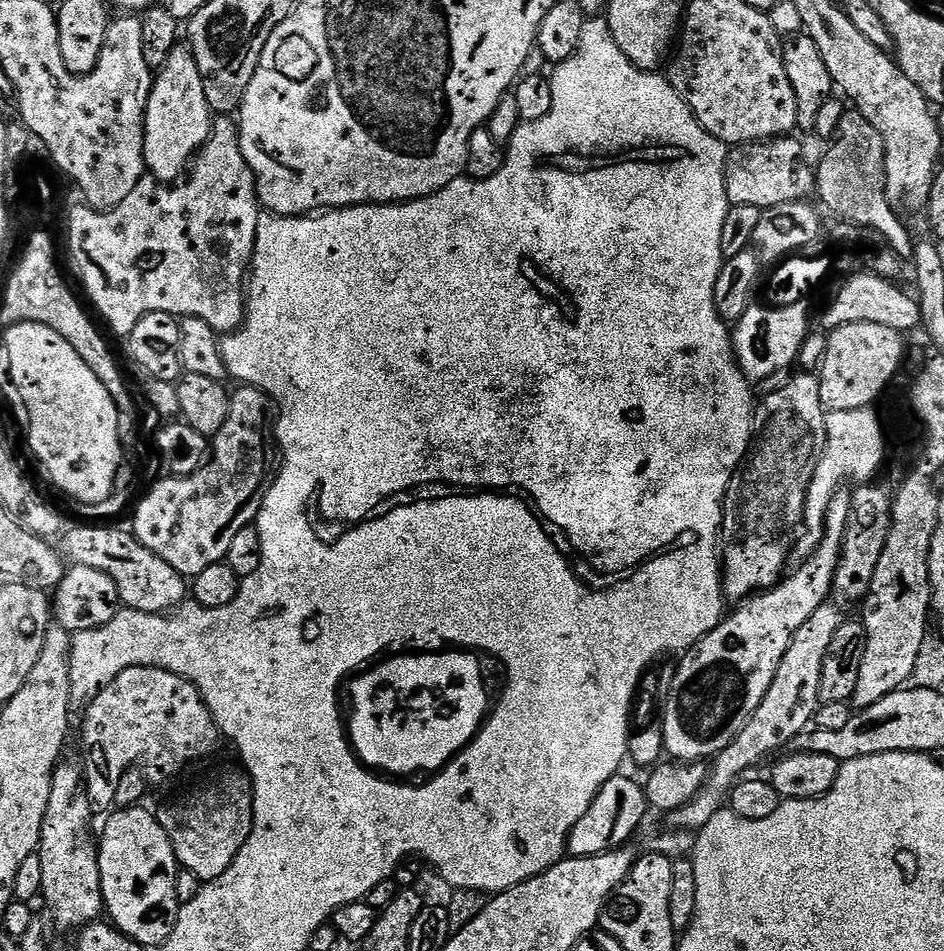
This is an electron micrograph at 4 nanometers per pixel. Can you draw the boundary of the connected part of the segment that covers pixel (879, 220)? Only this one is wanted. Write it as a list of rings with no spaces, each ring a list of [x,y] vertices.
[[[855,108],[847,109],[841,122],[839,122],[839,128],[833,137],[832,143],[828,147],[830,147],[828,152],[823,156],[820,164],[817,163],[815,169],[816,186],[814,190],[817,197],[820,196],[821,201],[819,200],[819,203],[822,206],[824,204],[832,213],[836,214],[837,219],[849,223],[853,227],[862,230],[863,228],[870,228],[878,232],[885,239],[884,242],[896,252],[897,256],[903,261],[911,261],[915,252],[914,239],[912,240],[907,228],[900,222],[897,216],[899,213],[888,197],[885,172],[885,142],[879,137],[878,130],[871,126],[860,111]]]

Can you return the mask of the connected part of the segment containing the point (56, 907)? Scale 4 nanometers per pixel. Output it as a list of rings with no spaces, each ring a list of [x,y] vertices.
[[[67,762],[57,764],[52,772],[50,806],[46,806],[38,849],[42,862],[42,900],[48,903],[53,916],[51,919],[57,929],[79,930],[85,924],[99,921],[105,911],[100,881],[100,853],[97,841],[88,833],[88,819],[92,815],[92,801],[88,799],[82,783],[81,765]]]

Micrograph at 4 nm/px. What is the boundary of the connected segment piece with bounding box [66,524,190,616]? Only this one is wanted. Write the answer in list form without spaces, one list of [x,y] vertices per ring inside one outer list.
[[[92,524],[71,528],[66,532],[67,563],[90,566],[90,570],[102,570],[102,574],[110,574],[110,578],[114,578],[114,586],[118,586],[120,602],[124,608],[159,616],[171,613],[189,599],[189,581],[168,562],[162,562],[162,558],[146,550],[146,546],[142,546],[142,542],[138,542],[131,531],[124,529],[123,532],[120,528],[95,528]]]

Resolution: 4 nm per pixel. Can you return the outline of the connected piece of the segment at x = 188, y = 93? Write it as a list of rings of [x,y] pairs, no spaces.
[[[177,46],[170,50],[166,66],[162,66],[152,81],[152,93],[144,115],[144,167],[147,175],[161,184],[173,185],[189,171],[197,152],[212,133],[214,113],[206,102],[206,90],[198,62],[192,49]]]

